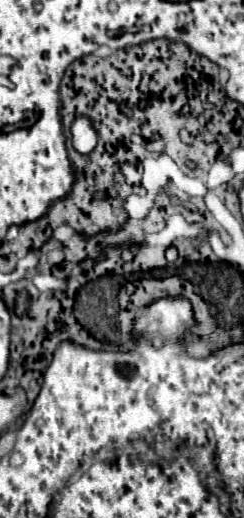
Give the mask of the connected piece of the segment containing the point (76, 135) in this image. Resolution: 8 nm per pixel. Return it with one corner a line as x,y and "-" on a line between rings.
81,115
73,121
71,125
71,135
73,135
73,147
77,153
87,155
95,149
97,141
99,141
99,133
95,129
95,123
91,117

